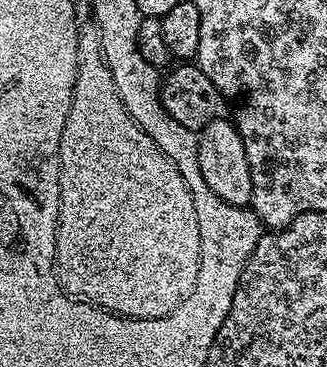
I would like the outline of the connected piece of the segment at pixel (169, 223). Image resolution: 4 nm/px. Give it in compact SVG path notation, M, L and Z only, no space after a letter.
M85 43L85 51L81 51L81 75L75 73L75 89L71 97L71 109L67 113L67 121L63 125L63 137L59 145L59 165L61 176L61 208L57 218L57 261L55 270L58 280L66 292L80 297L84 302L111 311L127 319L158 319L171 314L184 299L193 294L199 265L201 264L201 246L199 245L199 221L195 221L195 201L191 197L191 189L187 181L183 181L183 173L164 153L143 133L143 129L133 120L129 107L121 100L122 88L113 76L113 67L105 60L103 43Z

